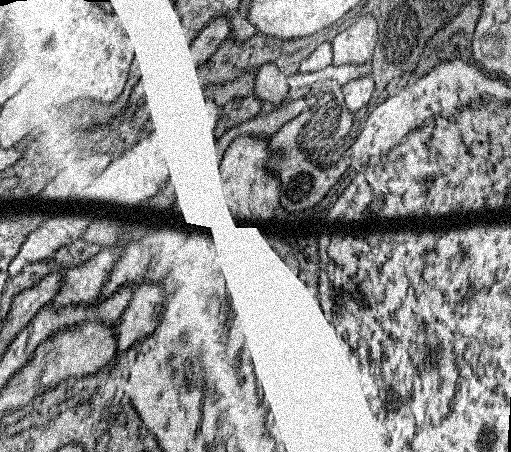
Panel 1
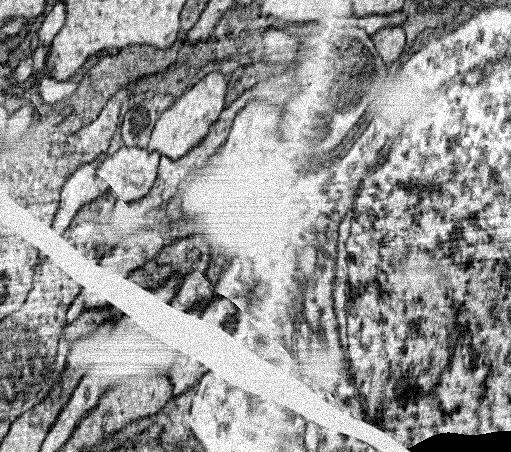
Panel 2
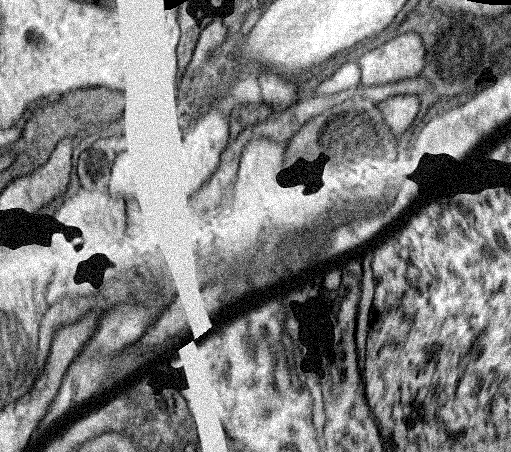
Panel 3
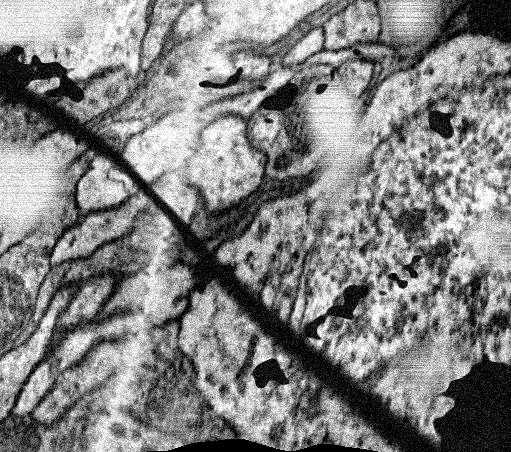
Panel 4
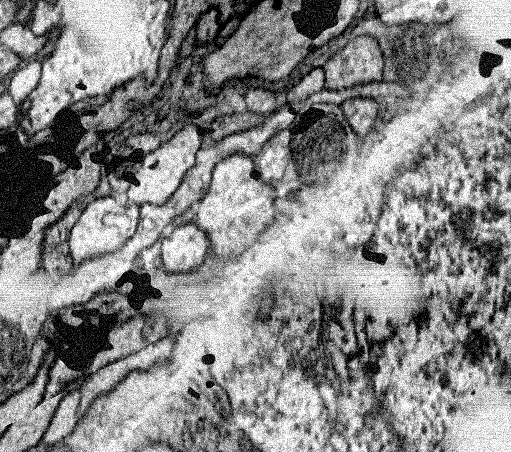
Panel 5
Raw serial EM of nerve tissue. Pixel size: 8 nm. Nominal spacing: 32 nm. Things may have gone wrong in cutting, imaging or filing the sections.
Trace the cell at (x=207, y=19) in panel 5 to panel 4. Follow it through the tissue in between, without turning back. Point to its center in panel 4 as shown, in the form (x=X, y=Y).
(x=193, y=20)

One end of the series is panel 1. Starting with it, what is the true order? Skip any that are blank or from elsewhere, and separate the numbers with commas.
1, 2, 3, 4, 5

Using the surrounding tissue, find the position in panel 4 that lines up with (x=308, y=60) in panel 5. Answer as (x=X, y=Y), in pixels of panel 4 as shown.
(x=306, y=23)

